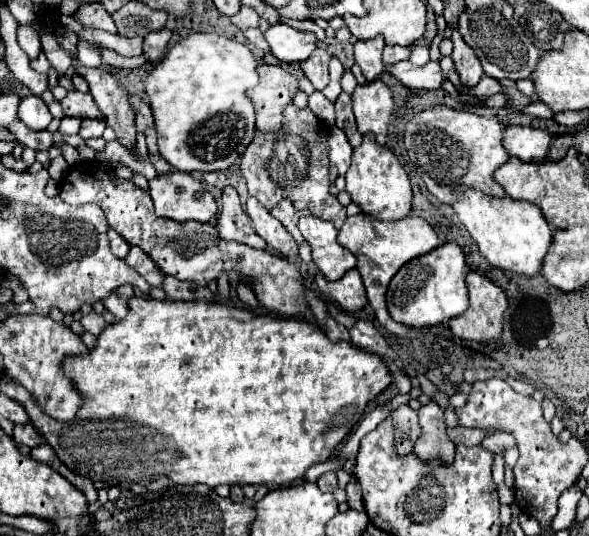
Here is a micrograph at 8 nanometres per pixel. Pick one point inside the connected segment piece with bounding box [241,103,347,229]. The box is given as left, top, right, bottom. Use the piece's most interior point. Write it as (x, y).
(291, 163)

